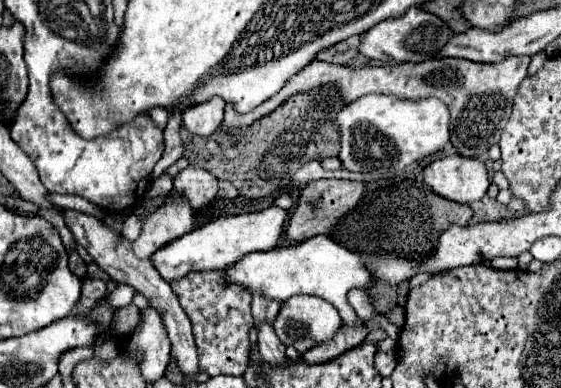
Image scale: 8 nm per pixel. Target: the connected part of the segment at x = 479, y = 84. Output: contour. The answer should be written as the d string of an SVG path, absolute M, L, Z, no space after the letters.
M522 55L506 57L498 65L442 57L442 59L430 59L424 63L390 63L390 65L360 67L360 69L346 67L346 65L334 65L334 63L326 63L326 61L312 61L292 81L288 81L274 97L264 101L254 111L246 113L246 115L238 115L230 105L226 105L222 127L224 127L224 133L230 133L232 129L248 127L254 121L258 121L260 117L272 113L288 97L292 97L296 93L312 93L324 85L334 85L344 103L352 103L370 93L396 95L396 97L408 99L408 101L438 97L440 101L446 103L446 107L450 111L450 143L456 147L456 151L460 155L478 157L478 155L486 153L494 143L500 141L500 133L512 111L512 97L516 95L520 81L526 77L528 65L530 65L530 57L522 57Z

